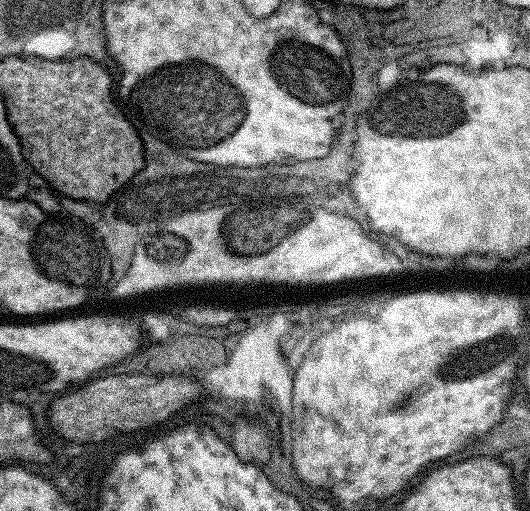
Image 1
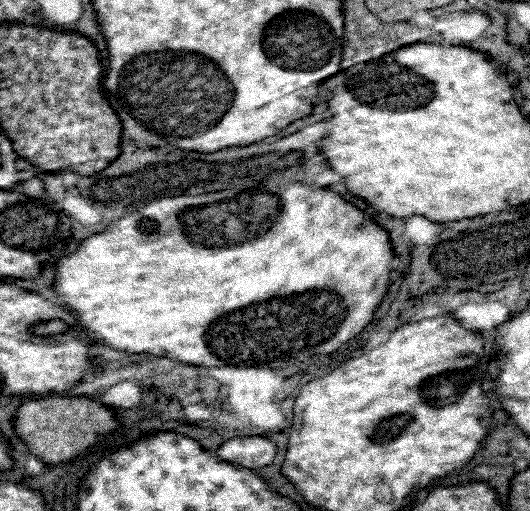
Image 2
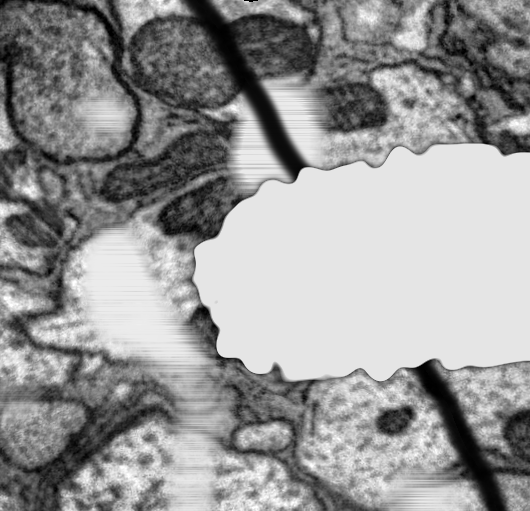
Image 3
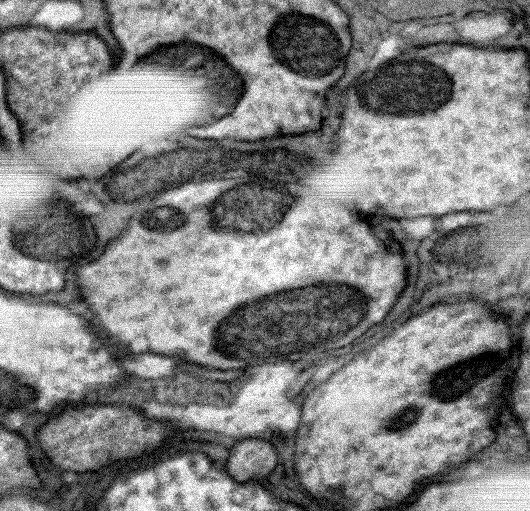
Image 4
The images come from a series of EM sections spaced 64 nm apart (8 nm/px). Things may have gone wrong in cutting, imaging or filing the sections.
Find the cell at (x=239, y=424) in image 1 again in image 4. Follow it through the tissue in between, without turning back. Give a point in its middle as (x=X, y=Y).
(x=252, y=459)

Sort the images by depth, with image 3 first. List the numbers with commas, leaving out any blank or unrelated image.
3, 2, 4, 1

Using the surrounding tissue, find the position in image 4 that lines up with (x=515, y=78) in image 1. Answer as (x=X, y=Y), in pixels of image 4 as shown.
(x=515, y=57)

